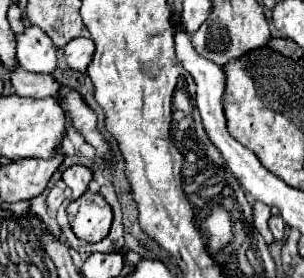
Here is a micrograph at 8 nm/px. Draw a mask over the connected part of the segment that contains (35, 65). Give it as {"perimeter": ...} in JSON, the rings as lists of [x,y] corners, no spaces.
{"perimeter":[[[29,27],[17,35],[17,63],[29,73],[53,73],[57,69],[57,47],[39,27]]]}

